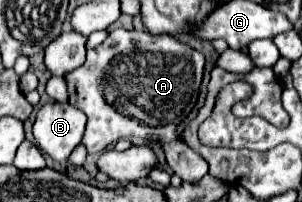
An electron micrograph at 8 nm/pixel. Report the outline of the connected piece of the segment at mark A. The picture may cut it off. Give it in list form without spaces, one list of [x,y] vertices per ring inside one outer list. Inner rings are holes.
[[[110,30],[108,38],[88,50],[86,62],[64,74],[68,102],[88,118],[82,144],[96,154],[120,138],[166,142],[166,162],[182,180],[198,182],[206,172],[206,160],[176,134],[182,116],[192,112],[204,76],[204,56],[172,36],[150,36],[144,30]]]

